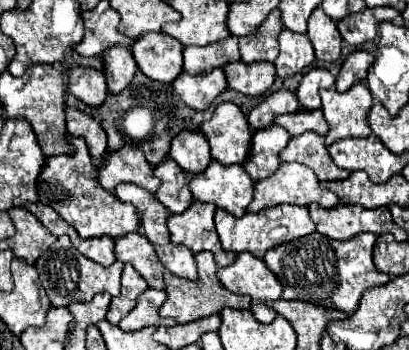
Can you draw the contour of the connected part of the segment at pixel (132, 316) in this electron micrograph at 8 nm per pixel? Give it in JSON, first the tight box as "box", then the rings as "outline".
{"box":[119,289,167,331],"outline":[[[147,289],[145,293],[141,293],[141,297],[137,299],[137,305],[133,307],[133,311],[123,317],[119,321],[119,327],[123,331],[139,331],[147,325],[153,325],[153,327],[159,327],[159,325],[165,325],[167,319],[161,319],[159,317],[159,307],[163,305],[165,301],[165,291],[157,291],[157,289]]]}

